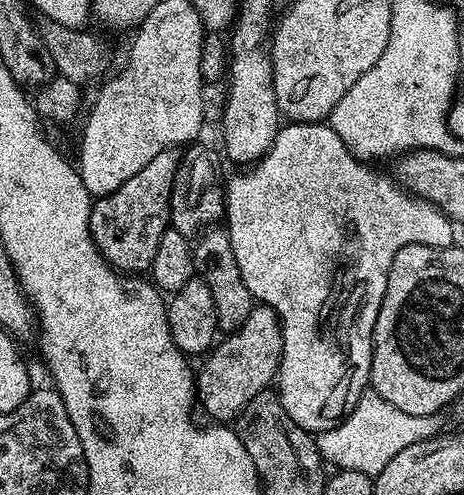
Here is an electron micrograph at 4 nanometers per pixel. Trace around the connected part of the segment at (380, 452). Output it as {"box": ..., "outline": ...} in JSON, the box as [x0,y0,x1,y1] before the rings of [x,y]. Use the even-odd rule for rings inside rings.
{"box":[317,390,439,478],"outline":[[[367,390],[335,428],[317,433],[318,453],[327,465],[334,464],[330,466],[335,469],[360,470],[373,478],[380,470],[384,470],[388,462],[392,462],[392,458],[396,458],[396,454],[400,454],[400,450],[408,450],[408,446],[439,435],[438,422],[438,416],[404,414],[404,410],[396,410],[392,402],[384,402],[380,394]]]}

